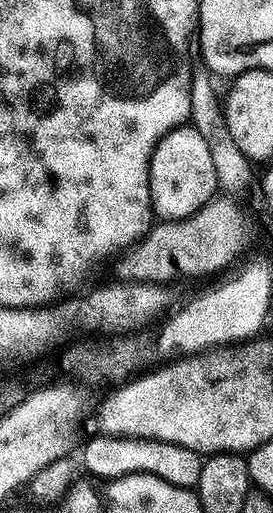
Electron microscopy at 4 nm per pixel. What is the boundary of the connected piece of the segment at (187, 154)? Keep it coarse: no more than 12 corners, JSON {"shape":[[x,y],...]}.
{"shape":[[191,124],[154,147],[157,218],[194,215],[217,196],[214,161]]}

